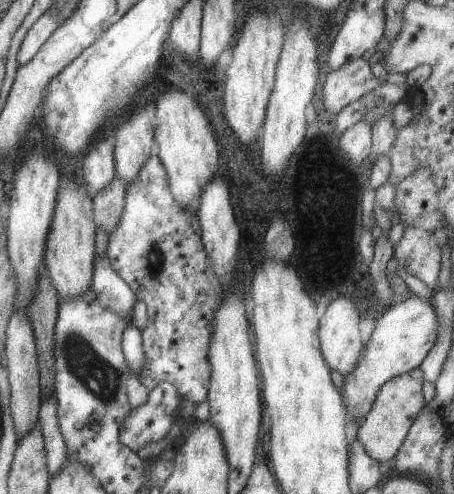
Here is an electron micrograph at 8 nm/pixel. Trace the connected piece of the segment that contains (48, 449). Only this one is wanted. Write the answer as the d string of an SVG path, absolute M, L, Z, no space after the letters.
M53 392L41 393L40 409L37 424L44 440L46 469L50 476L55 476L68 461L66 448L56 419L56 399Z

